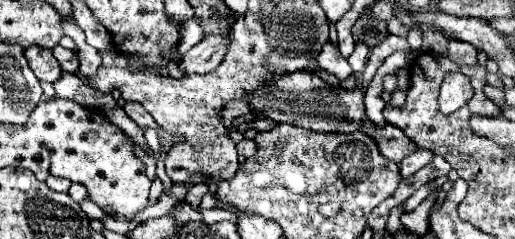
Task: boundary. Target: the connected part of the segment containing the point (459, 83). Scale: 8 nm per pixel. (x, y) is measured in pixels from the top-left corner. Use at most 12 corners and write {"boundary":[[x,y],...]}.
{"boundary":[[446,74],[440,112],[450,114],[472,98],[470,78]]}

